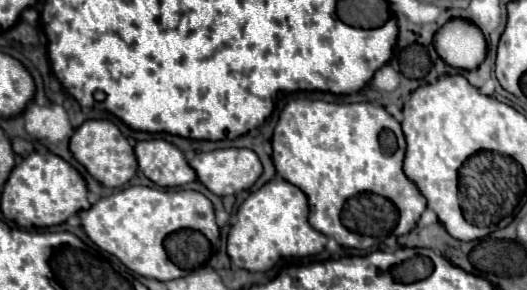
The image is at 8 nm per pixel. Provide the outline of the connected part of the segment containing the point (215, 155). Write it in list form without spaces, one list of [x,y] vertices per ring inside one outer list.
[[[251,149],[197,153],[189,163],[197,171],[197,179],[219,197],[251,189],[263,171],[257,153]]]

